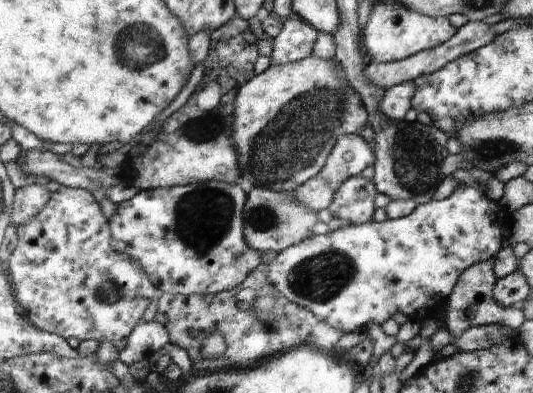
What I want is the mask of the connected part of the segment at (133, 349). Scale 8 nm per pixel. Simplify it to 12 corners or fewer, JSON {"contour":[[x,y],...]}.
{"contour":[[139,320],[120,360],[129,366],[163,349],[169,333],[155,320]]}

